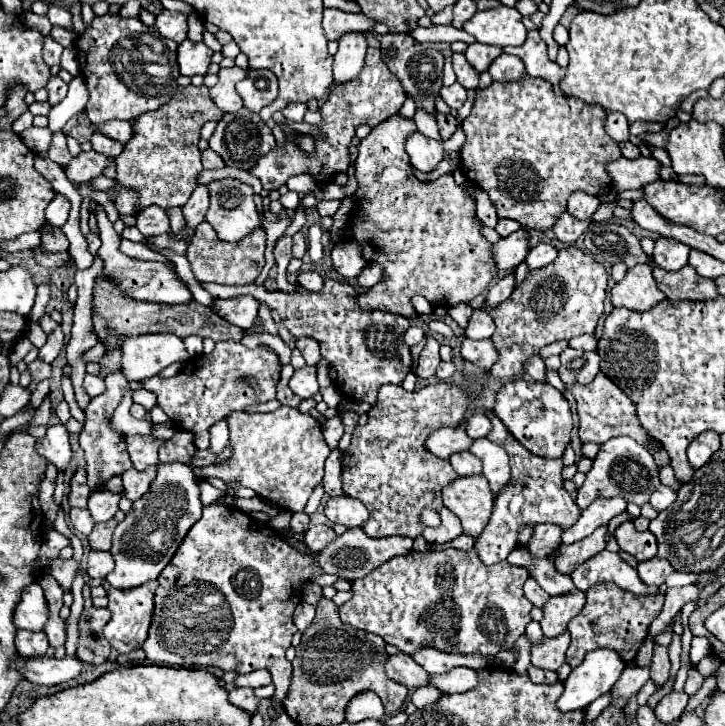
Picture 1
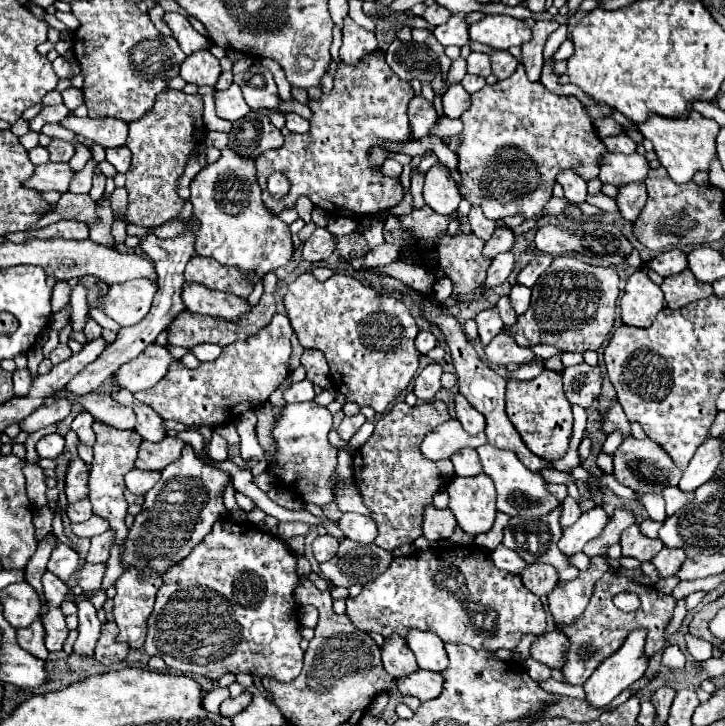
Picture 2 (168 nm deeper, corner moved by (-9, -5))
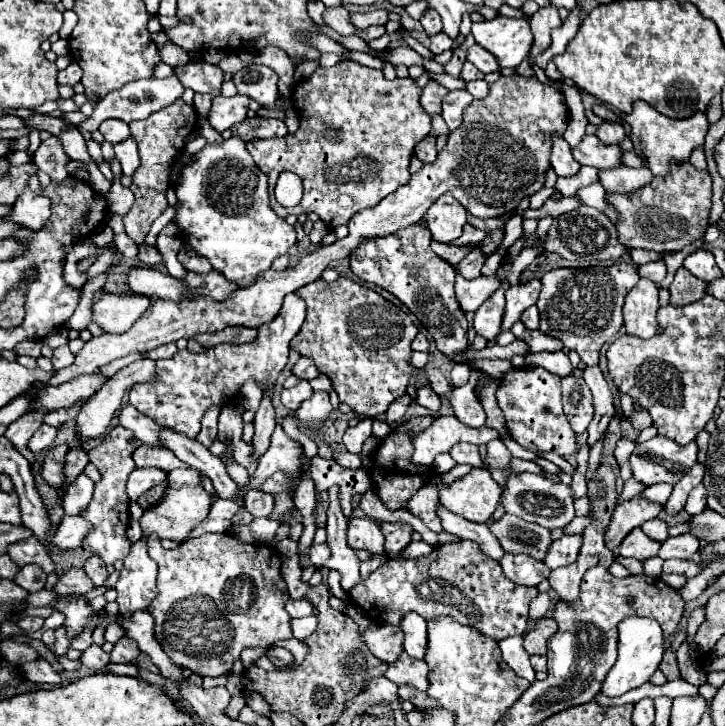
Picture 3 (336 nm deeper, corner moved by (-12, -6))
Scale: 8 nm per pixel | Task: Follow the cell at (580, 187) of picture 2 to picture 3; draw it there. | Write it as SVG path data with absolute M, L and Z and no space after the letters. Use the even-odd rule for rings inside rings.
M556 137L552 141L552 169L556 171L558 177L572 177L578 173L580 169L580 163L576 163L576 159L572 159L572 151L570 151L570 145Z

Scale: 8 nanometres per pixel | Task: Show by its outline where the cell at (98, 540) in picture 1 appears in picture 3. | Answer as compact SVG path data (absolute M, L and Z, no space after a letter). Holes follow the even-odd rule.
M96 555L88 557L86 559L86 565L84 565L84 571L88 573L88 577L96 583L96 587L100 587L106 577L108 577L108 571L106 571L106 563L102 559L96 559Z

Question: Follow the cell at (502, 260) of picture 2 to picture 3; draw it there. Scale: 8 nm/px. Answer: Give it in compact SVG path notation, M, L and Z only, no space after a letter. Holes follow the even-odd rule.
M456 272L454 287L462 311L468 313L468 311L476 311L500 287L500 279L498 275L490 275L490 277L480 275L472 281L466 281Z

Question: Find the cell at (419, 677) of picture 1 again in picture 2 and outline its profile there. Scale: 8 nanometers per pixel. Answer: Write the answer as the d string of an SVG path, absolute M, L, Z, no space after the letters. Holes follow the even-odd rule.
M391 634L385 638L385 642L381 646L381 660L385 664L385 670L393 678L411 674L413 670L419 668L413 658L413 652L405 646L405 638L399 634Z

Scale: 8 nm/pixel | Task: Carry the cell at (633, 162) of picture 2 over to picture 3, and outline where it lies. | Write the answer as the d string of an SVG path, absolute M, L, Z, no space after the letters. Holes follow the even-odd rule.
M584 135L578 147L572 149L572 155L580 165L590 165L598 171L622 165L622 149L618 145L600 143L596 135Z

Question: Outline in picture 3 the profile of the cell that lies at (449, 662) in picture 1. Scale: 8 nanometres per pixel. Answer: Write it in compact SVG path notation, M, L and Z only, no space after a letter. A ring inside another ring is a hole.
M408 613L402 619L402 631L404 631L404 651L414 657L424 661L424 651L428 647L428 633L426 633L426 619L414 613Z

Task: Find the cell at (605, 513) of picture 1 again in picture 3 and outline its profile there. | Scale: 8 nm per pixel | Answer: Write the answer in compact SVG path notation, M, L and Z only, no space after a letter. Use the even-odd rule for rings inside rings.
M564 535L562 539L554 541L546 553L544 563L552 569L566 567L566 565L574 563L576 555L580 551L580 539L582 539L582 535Z

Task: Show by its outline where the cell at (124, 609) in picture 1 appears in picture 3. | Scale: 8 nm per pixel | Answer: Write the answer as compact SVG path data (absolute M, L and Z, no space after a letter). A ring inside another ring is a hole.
M140 539L132 545L130 555L124 559L120 579L116 583L120 605L120 615L132 615L132 611L146 611L156 597L156 577L158 567L150 559L146 541Z

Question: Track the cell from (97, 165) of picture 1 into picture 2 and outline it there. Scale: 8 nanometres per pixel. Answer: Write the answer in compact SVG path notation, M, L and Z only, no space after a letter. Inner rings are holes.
M39 164L35 166L31 178L27 178L23 182L25 188L37 190L37 192L45 192L45 190L57 190L57 192L67 192L69 182L73 178L73 172L69 168L69 164Z

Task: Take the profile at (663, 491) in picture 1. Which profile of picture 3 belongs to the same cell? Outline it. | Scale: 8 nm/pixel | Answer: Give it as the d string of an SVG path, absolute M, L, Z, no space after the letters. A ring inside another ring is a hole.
M698 485L694 491L689 493L688 501L686 501L684 509L686 509L690 515L696 515L696 513L700 513L704 507L706 507L706 489L704 489L704 485Z

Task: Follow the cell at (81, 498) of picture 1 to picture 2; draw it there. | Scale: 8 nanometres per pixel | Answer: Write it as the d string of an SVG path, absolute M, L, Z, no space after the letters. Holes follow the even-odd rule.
M79 456L73 458L65 474L65 494L69 502L75 502L77 498L85 498L89 494L87 476L89 476L89 468L85 466L85 462Z

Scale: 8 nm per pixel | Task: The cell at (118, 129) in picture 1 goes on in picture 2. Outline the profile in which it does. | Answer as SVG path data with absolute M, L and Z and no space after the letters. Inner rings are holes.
M67 116L59 122L63 128L105 148L123 146L127 140L127 124L117 118L77 118Z

